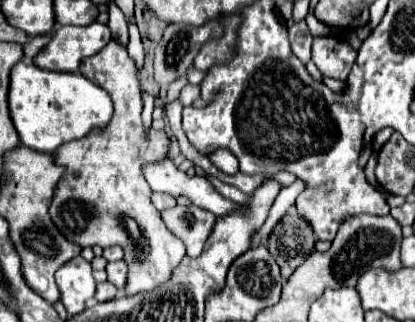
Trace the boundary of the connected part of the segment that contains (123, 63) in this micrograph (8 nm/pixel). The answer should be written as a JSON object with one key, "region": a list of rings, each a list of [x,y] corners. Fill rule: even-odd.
{"region":[[[112,39],[98,55],[84,59],[80,71],[110,95],[114,115],[104,131],[92,131],[88,137],[70,141],[54,151],[54,161],[66,167],[66,171],[56,185],[48,213],[58,231],[82,248],[122,245],[126,251],[124,261],[128,263],[126,293],[150,291],[162,285],[186,255],[182,241],[168,231],[160,213],[154,209],[150,201],[152,189],[142,175],[142,165],[168,157],[170,137],[166,131],[146,129],[142,125],[140,81],[126,47],[120,47]],[[130,219],[136,221],[140,237],[144,237],[142,243],[140,239],[132,239],[126,225]]]}

